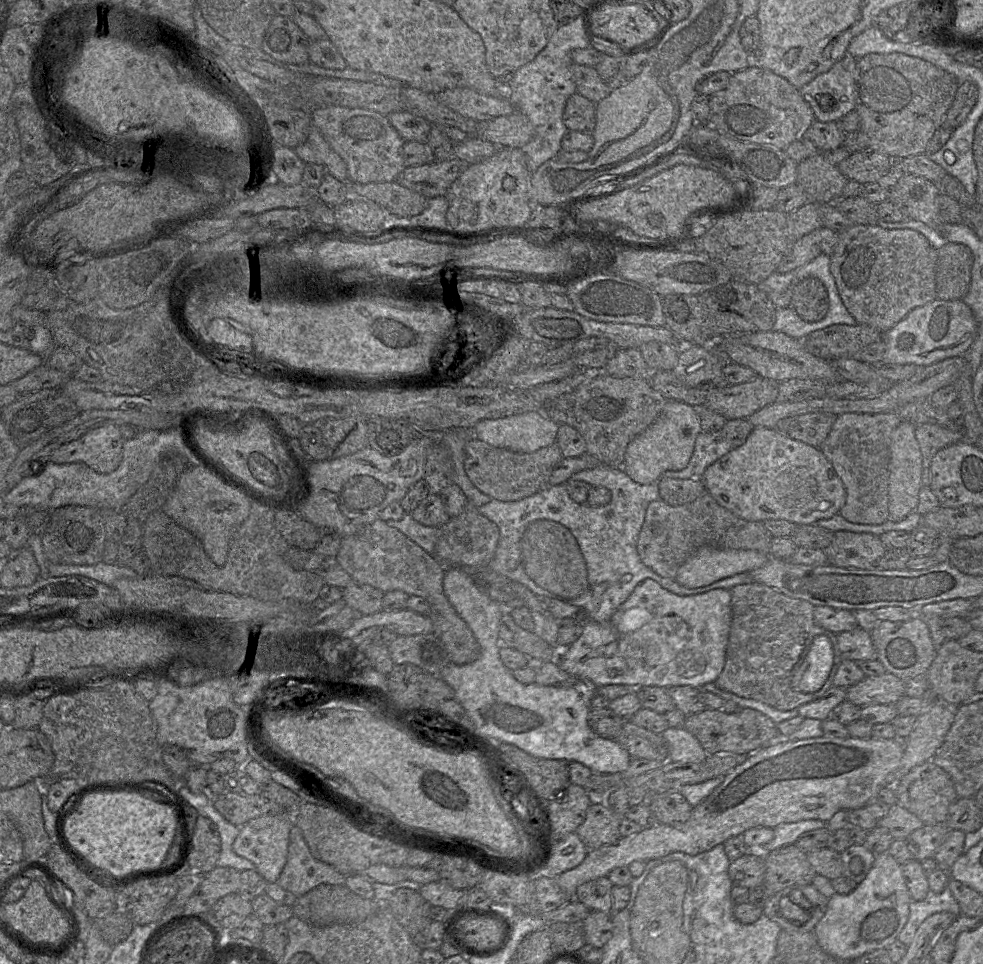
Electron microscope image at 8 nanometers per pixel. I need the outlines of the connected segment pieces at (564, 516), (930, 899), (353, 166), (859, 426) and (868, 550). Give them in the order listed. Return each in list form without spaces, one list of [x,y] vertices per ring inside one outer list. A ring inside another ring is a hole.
[[[451,428],[441,434],[441,444],[449,451],[452,460],[452,482],[462,490],[469,503],[478,508],[479,513],[495,523],[500,538],[495,554],[487,568],[530,589],[536,596],[554,598],[585,610],[587,621],[608,622],[618,608],[627,600],[635,587],[645,579],[651,579],[662,588],[678,595],[693,596],[715,589],[730,590],[736,585],[753,583],[748,572],[718,580],[700,588],[686,588],[674,579],[663,578],[643,564],[638,551],[639,533],[645,519],[648,505],[659,499],[658,482],[639,484],[633,481],[621,467],[598,465],[582,470],[571,476],[590,486],[605,487],[611,492],[611,501],[604,506],[579,504],[571,499],[566,484],[548,486],[534,495],[516,501],[492,499],[477,489],[468,478],[465,469],[465,445],[473,437],[473,428]]]
[[[948,887],[941,893],[934,893],[929,890],[925,899],[911,901],[909,909],[908,921],[897,938],[906,946],[912,942],[920,924],[932,914],[950,912],[956,917],[961,915],[960,906]]]
[[[327,106],[312,111],[310,119],[311,125],[319,130],[331,149],[345,161],[348,184],[397,181],[406,168],[402,157],[405,141],[387,116],[363,108]]]
[[[895,413],[838,415],[828,437],[819,447],[845,487],[846,501],[839,514],[848,522],[880,525],[888,520],[890,436],[902,421]]]
[[[848,531],[834,532],[830,545],[823,550],[828,564],[857,569],[875,567],[886,551],[878,536]]]

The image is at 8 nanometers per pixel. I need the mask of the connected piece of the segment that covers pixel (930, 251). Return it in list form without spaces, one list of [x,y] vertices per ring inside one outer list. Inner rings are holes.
[[[854,224],[838,233],[838,242],[830,256],[830,271],[841,300],[858,324],[884,333],[902,320],[912,309],[936,297],[937,250],[919,232],[911,229],[884,229],[877,225]]]

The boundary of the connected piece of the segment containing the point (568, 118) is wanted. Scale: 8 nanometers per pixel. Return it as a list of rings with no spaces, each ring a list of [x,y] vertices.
[[[578,92],[572,94],[565,104],[563,122],[568,130],[592,133],[596,124],[596,104]]]

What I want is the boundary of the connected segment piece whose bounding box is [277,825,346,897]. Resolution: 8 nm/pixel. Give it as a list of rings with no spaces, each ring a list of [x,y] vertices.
[[[292,825],[287,860],[277,880],[278,885],[301,897],[319,885],[345,885],[345,881],[345,875],[313,857],[301,830]]]

